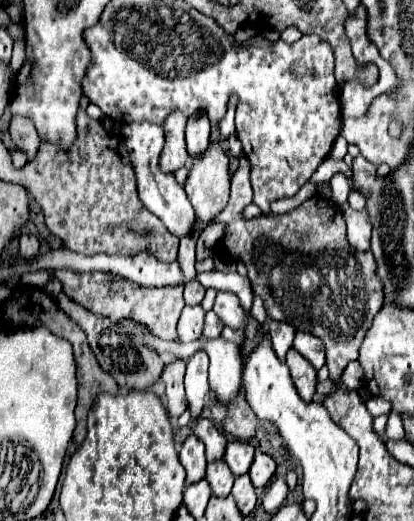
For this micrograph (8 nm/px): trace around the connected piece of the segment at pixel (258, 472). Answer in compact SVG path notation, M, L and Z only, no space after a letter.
M258 452L256 454L256 458L254 458L254 462L252 462L252 466L250 466L250 480L252 480L252 484L254 484L254 488L264 488L266 484L268 484L268 480L272 478L272 474L274 474L274 470L276 470L276 464L274 464L274 460L268 456L268 454L264 454L264 452Z

